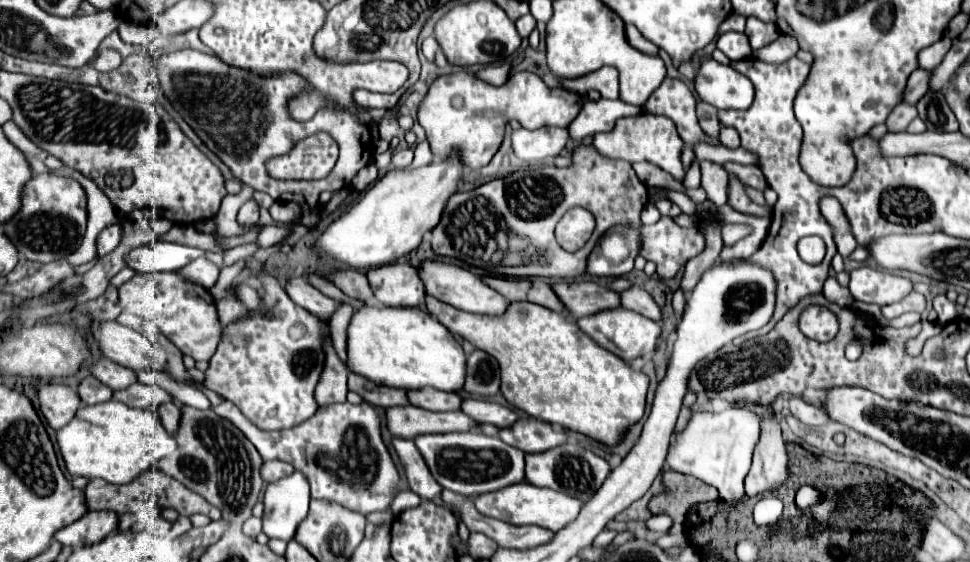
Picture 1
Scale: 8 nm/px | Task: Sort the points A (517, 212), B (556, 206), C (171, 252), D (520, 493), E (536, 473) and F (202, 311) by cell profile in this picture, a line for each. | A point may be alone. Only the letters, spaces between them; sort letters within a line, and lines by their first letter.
A B
C
D
E
F

